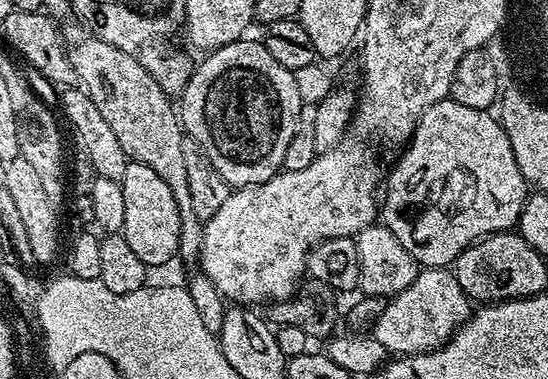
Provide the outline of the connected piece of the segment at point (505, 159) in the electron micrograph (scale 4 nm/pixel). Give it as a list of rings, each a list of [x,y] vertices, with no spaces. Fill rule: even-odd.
[[[449,99],[432,103],[418,120],[414,135],[405,146],[406,154],[395,163],[391,173],[389,170],[384,181],[384,196],[380,201],[381,224],[386,225],[396,239],[400,239],[400,247],[404,247],[404,251],[408,251],[419,266],[428,269],[453,266],[468,246],[493,233],[513,230],[528,196],[528,186],[514,152],[508,151],[508,147],[498,147],[498,157],[494,159],[488,157],[490,149],[484,147],[492,145],[496,137],[506,133],[502,122],[497,121],[482,139],[476,141],[472,131],[468,135],[468,113],[472,110],[472,107],[464,107],[464,103]]]

